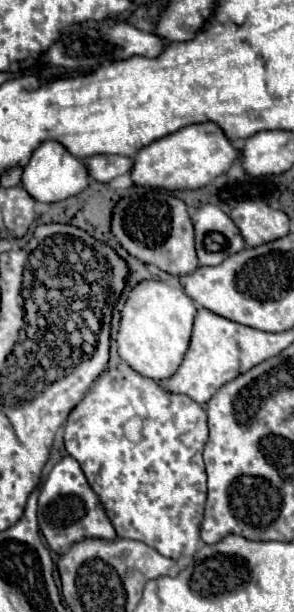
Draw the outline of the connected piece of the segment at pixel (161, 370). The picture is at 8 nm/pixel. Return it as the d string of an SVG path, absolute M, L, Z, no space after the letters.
M155 280L137 284L129 292L121 312L121 326L117 334L119 356L141 376L157 382L171 378L187 354L195 314L195 302L183 292L183 288L171 288L165 282Z

